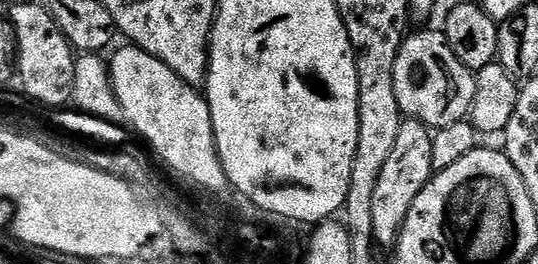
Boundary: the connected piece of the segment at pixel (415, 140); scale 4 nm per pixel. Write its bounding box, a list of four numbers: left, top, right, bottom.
[372,119,436,245]

